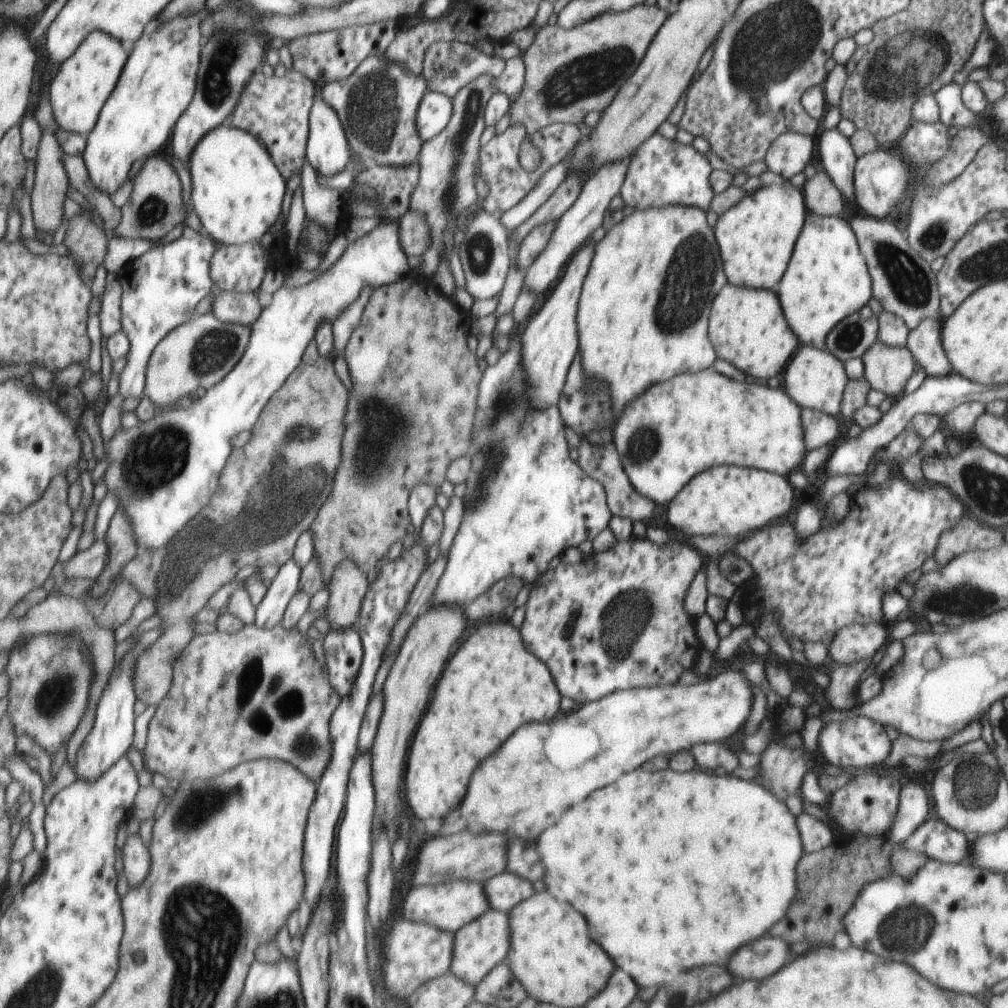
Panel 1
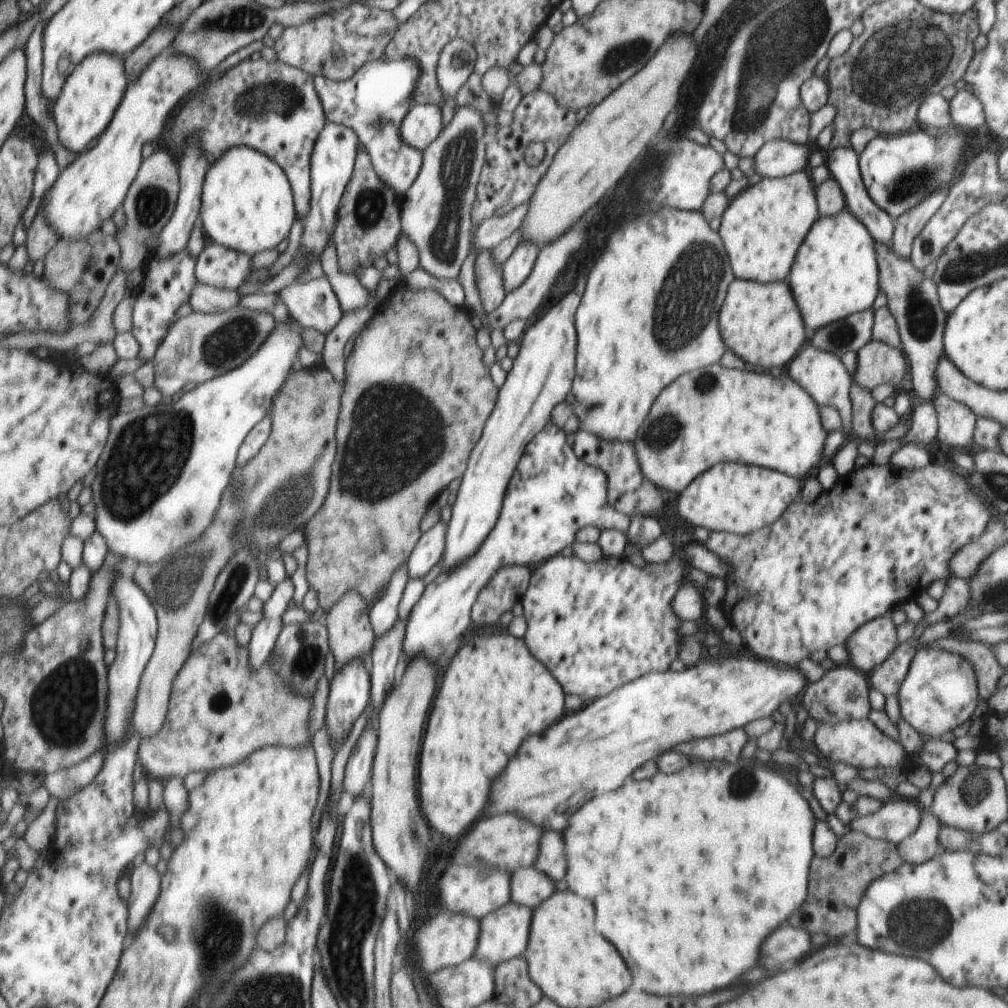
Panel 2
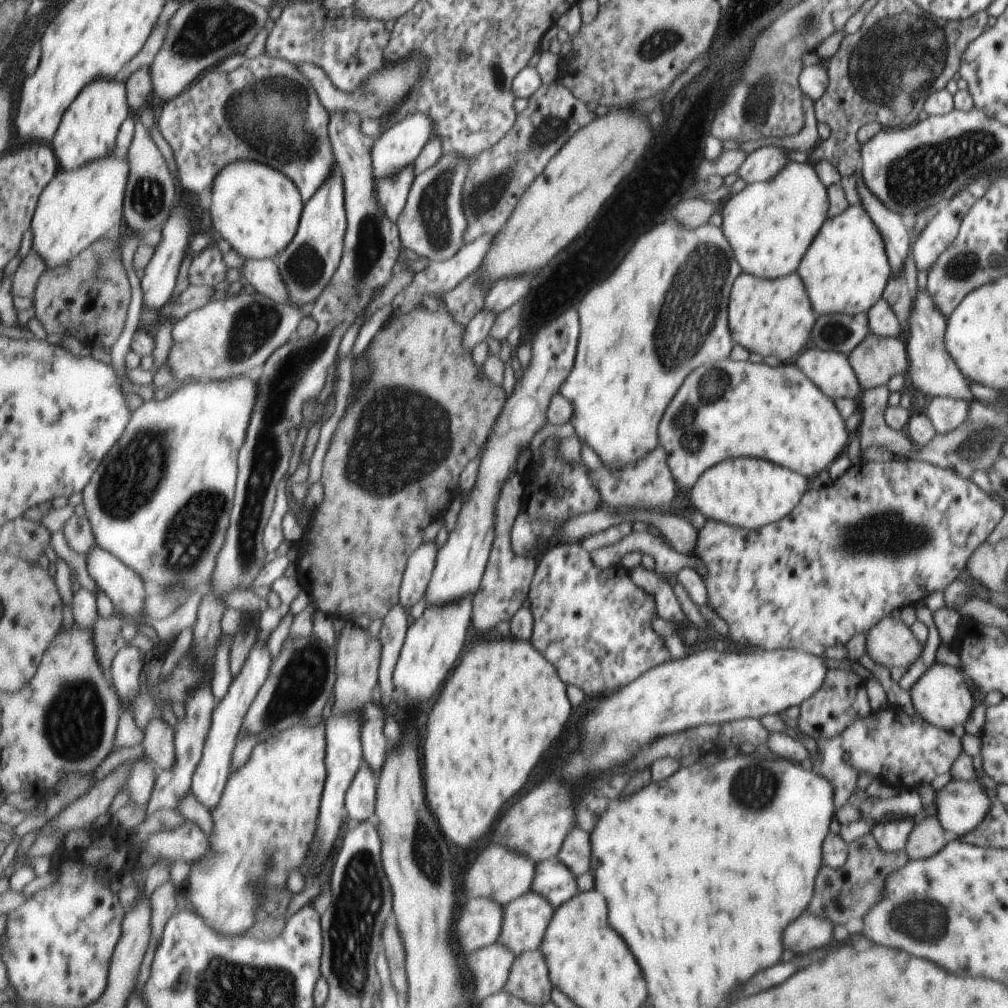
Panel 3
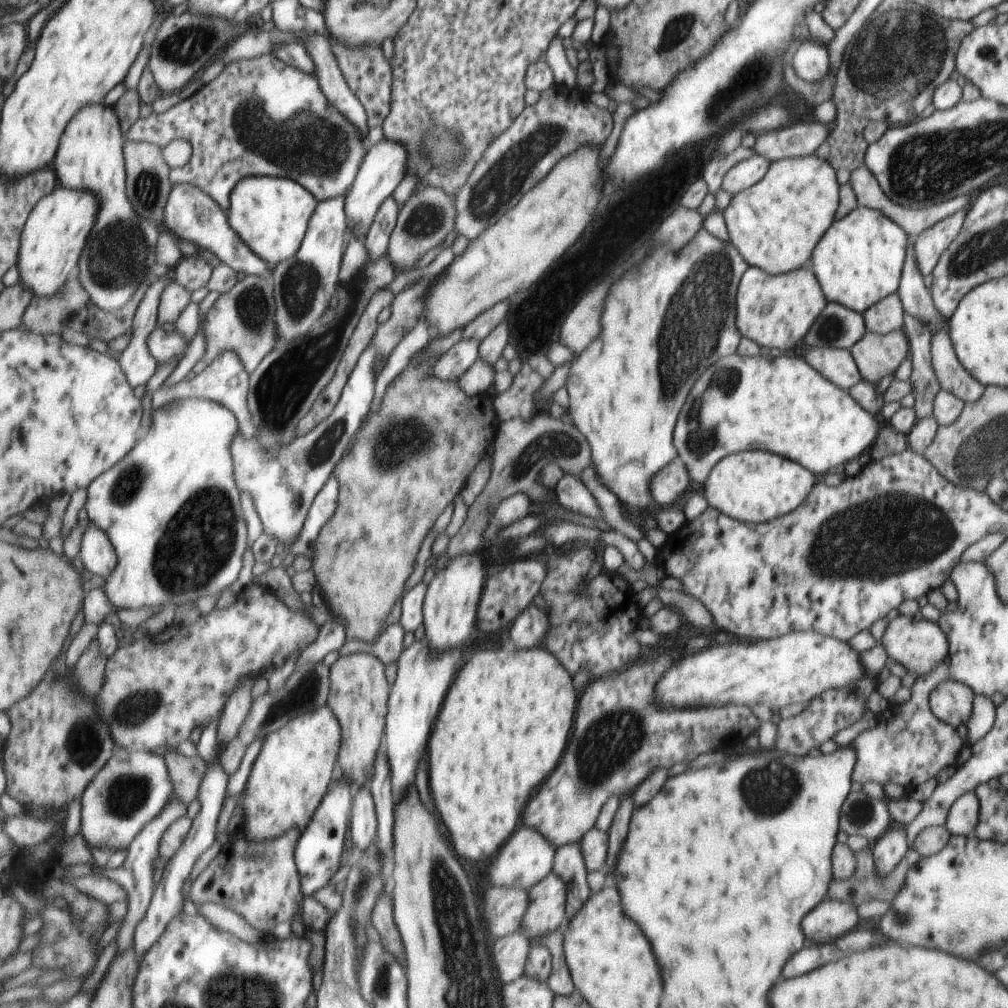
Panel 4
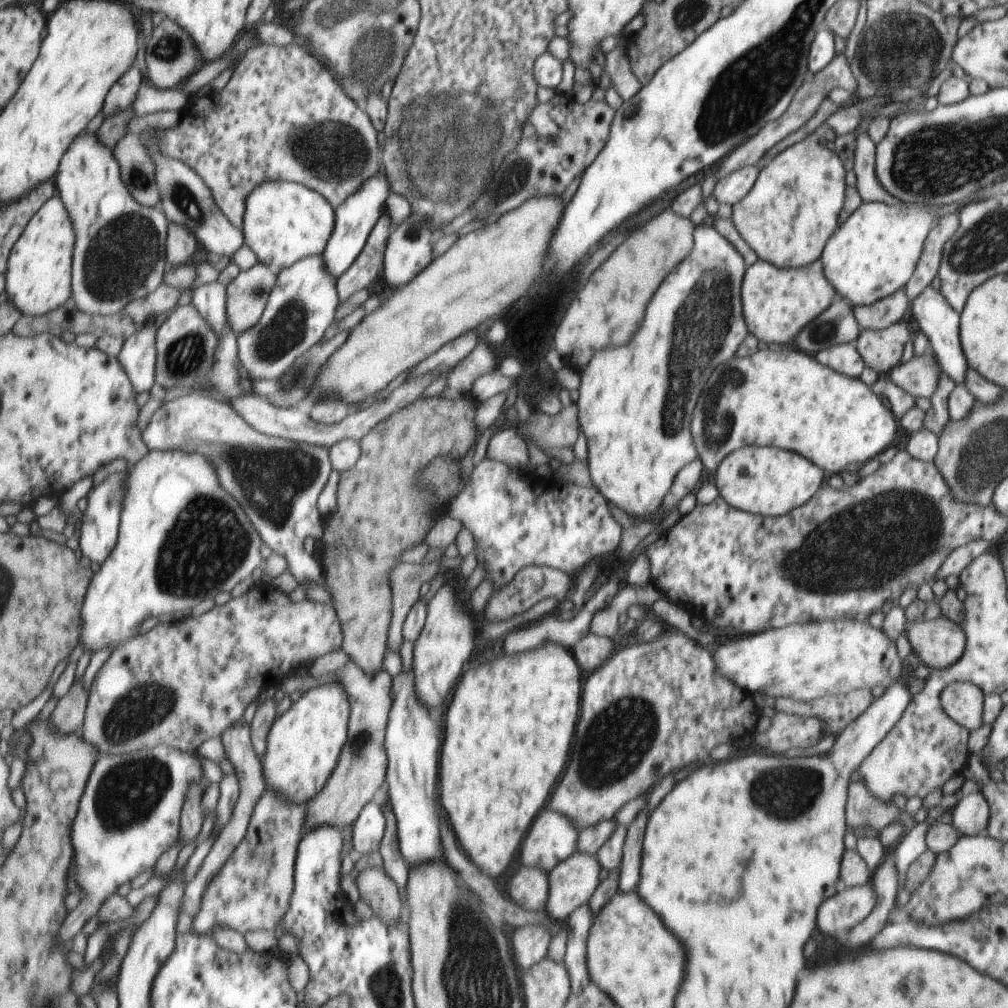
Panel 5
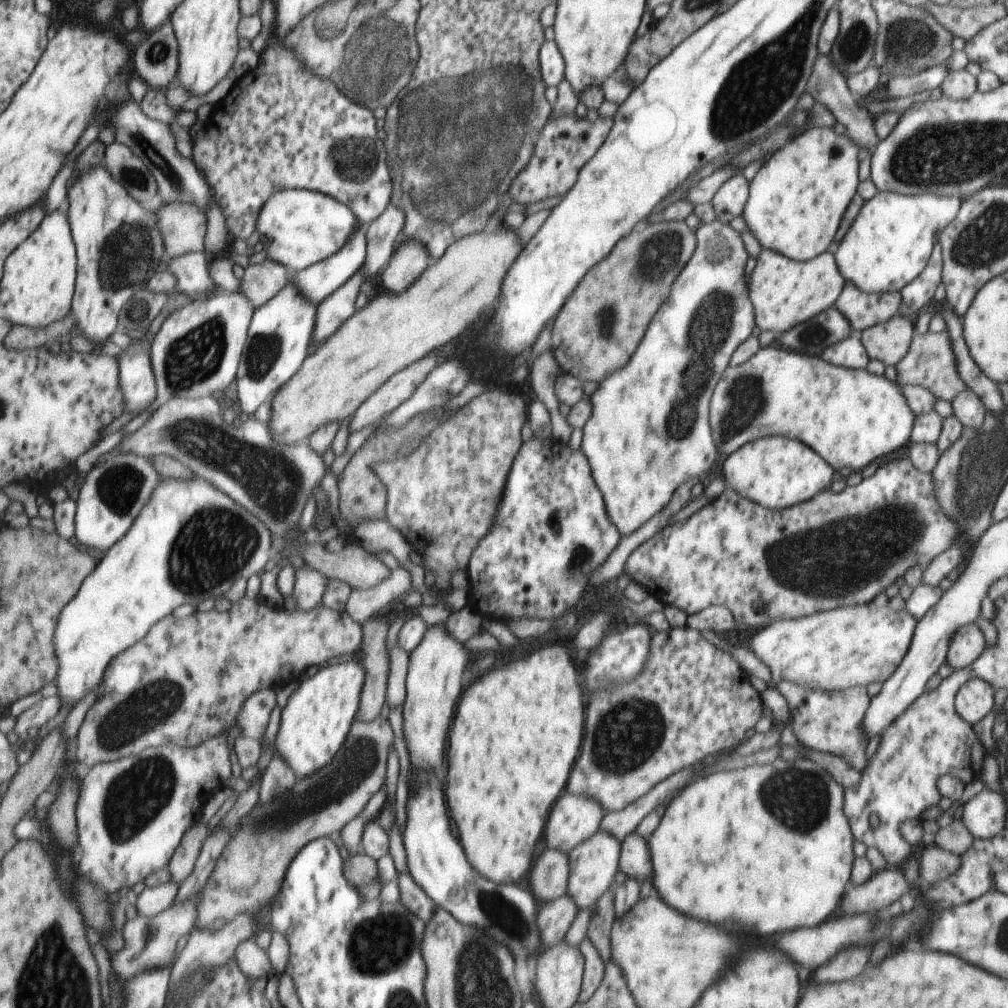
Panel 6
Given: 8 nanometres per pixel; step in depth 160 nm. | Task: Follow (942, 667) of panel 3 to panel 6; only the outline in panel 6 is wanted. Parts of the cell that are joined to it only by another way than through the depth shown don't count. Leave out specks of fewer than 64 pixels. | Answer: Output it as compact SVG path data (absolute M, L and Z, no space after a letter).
M974 677L957 690L955 708L957 716L969 724L979 722L993 708L993 690L989 682Z

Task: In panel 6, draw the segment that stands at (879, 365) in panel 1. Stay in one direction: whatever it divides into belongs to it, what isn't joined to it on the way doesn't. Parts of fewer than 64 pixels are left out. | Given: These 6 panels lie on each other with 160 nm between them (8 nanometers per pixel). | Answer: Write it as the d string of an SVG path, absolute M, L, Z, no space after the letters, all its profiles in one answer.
M898 314L885 323L865 328L858 336L868 352L868 359L878 360L885 367L895 367L908 353L911 332L911 322Z

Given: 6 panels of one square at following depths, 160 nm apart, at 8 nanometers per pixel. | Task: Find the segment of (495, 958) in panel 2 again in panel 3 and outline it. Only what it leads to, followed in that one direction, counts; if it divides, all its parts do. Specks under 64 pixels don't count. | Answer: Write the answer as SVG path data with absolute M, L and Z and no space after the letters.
M529 890L524 895L513 899L503 907L503 924L495 943L511 949L516 957L525 951L534 951L543 942L548 920L552 918L553 908L541 895Z

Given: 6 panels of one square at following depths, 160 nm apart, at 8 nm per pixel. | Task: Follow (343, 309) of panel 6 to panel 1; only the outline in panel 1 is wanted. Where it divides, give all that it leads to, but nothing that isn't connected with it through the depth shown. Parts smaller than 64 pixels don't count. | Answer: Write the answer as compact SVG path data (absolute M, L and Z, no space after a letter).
M370 56L366 58L349 78L327 83L319 95L337 111L355 158L363 157L365 162L403 166L415 161L417 152L420 152L419 135L416 128L417 104L424 96L425 79L421 75L407 72L404 65L393 62L386 56Z

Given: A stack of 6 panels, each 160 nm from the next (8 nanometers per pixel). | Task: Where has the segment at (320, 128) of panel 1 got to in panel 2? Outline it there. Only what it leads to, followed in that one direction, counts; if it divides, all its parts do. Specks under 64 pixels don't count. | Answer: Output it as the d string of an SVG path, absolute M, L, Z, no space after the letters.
M329 120L325 123L312 154L312 206L309 214L303 218L303 234L297 255L293 259L299 266L299 274L302 266L308 263L307 259L310 262L313 259L320 260L328 240L334 238L340 202L352 179L356 168L356 156L360 150L360 137L352 128Z

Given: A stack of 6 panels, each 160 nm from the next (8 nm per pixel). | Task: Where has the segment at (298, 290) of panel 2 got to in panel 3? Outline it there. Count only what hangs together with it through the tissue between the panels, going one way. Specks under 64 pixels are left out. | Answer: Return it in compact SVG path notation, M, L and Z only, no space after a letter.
M277 258L245 259L241 273L243 280L257 292L268 296L275 302L297 307L289 292L288 284L285 284L280 276L280 265Z

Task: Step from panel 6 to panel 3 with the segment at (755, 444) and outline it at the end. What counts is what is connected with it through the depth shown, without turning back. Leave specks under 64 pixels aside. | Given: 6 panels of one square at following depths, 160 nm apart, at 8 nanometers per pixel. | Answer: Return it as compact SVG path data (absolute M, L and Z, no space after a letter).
M735 457L715 463L709 472L696 480L689 490L692 510L697 510L706 520L722 522L749 530L757 530L786 517L801 494L807 490L807 480L800 473L781 468L780 465L751 457Z

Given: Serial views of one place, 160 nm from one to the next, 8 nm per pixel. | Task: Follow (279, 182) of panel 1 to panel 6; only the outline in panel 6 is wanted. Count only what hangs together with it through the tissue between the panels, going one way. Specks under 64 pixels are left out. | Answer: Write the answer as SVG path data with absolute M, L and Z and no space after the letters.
M311 190L277 192L265 204L257 220L257 231L270 241L267 258L285 264L291 275L337 255L359 226L362 221L347 204Z

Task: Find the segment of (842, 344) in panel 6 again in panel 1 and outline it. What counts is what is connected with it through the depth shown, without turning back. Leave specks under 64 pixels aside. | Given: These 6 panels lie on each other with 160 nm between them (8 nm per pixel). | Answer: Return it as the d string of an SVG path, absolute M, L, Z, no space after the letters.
M801 345L800 350L789 360L785 372L782 372L780 386L801 410L815 409L835 417L839 414L843 386L848 384L841 363L825 348Z

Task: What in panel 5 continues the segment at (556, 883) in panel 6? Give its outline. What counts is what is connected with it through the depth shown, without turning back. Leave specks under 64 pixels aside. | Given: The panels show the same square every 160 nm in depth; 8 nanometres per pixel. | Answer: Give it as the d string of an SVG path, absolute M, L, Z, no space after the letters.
M535 867L519 868L509 880L505 896L523 910L543 911L548 898L548 876L546 874Z

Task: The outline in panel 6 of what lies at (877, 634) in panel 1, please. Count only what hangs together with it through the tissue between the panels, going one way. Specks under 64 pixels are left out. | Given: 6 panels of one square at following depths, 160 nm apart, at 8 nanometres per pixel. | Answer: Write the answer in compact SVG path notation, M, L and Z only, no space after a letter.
M975 622L963 625L953 634L945 661L951 668L963 669L969 667L985 650L985 640L978 624Z

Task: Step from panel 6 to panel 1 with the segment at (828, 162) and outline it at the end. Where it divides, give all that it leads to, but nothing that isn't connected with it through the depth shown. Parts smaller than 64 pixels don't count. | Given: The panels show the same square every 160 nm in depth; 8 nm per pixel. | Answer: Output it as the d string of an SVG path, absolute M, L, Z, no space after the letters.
M785 180L780 185L762 186L717 216L713 232L720 245L726 282L736 287L765 289L775 293L787 270L788 260L807 210L803 195Z

